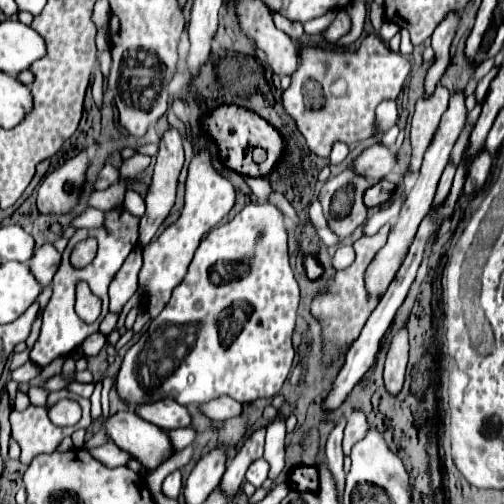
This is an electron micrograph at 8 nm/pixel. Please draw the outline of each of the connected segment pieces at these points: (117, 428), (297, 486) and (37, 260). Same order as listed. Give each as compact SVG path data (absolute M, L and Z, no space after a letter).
M119 411L103 421L105 435L123 451L135 455L147 469L157 469L169 457L169 439L163 429L135 417L131 411Z
M297 465L289 473L289 481L291 481L291 489L295 489L295 491L315 491L319 487L317 469L307 467L307 465Z
M49 243L35 249L35 253L29 261L29 269L41 287L51 285L51 277L55 275L55 269L59 267L59 257L61 257L61 253Z

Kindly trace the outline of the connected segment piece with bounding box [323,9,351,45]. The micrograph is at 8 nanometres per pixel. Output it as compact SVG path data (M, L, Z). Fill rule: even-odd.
M340 9L337 13L337 16L333 23L323 31L323 39L325 39L325 43L335 43L339 37L343 37L346 35L351 28L351 20L346 11L344 9Z

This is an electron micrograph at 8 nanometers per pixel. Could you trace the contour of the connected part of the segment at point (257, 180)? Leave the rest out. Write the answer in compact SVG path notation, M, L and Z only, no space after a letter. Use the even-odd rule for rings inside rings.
M243 177L243 179L245 179L245 183L249 185L249 189L253 191L255 197L259 197L261 201L267 201L267 197L273 189L271 189L271 185L267 183L265 177Z

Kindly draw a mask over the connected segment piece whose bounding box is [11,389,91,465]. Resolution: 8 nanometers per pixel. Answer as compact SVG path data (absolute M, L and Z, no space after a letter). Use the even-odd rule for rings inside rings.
M65 389L63 391L55 391L55 393L51 393L49 395L49 399L47 399L47 405L45 407L35 407L35 405L29 405L25 411L11 411L11 437L19 443L19 447L21 447L21 457L19 457L19 461L23 463L23 465L29 465L37 455L41 455L41 453L53 453L55 449L57 449L57 445L65 439L65 437L69 437L71 433L75 433L77 429L87 429L89 425L91 425L91 413L89 413L89 407L91 407L91 403L89 403L89 399L83 399L83 397L75 397L73 393L67 393ZM61 399L73 399L73 401L77 401L79 405L81 405L81 409L83 409L83 417L81 417L81 421L77 423L77 425L73 425L73 427L57 427L57 425L53 425L51 421L49 421L49 415L47 415L47 407L51 407L51 405L55 405L57 401L61 401Z

